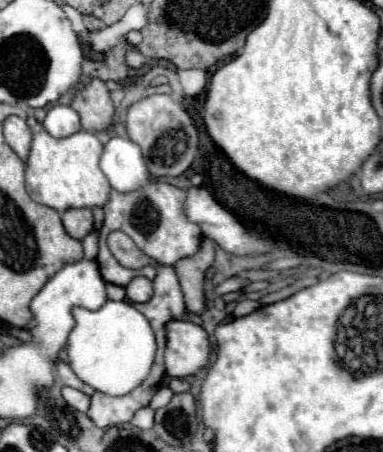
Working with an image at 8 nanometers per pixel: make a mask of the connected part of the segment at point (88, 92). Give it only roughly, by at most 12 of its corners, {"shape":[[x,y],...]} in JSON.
{"shape":[[105,81],[77,89],[71,107],[85,131],[107,129],[113,101]]}

